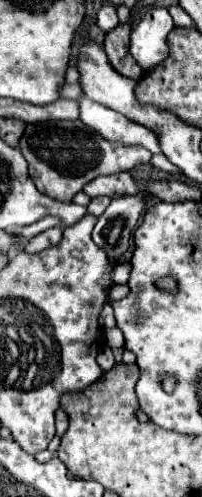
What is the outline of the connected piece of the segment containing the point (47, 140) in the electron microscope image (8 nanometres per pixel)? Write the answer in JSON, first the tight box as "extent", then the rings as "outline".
{"extent":[19,120,151,202],"outline":[[[51,120],[45,124],[27,124],[21,136],[19,148],[29,162],[29,176],[35,186],[61,202],[71,202],[71,198],[83,190],[89,180],[103,174],[129,172],[139,164],[149,164],[151,152],[141,146],[115,146],[87,128],[81,120]]]}

